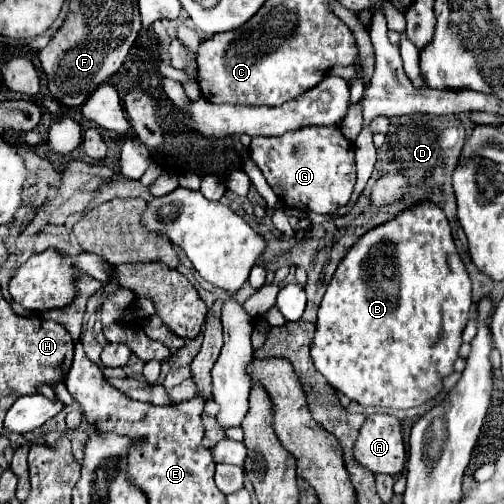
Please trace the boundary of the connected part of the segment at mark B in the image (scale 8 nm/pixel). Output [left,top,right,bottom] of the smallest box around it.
[312,201,472,409]

